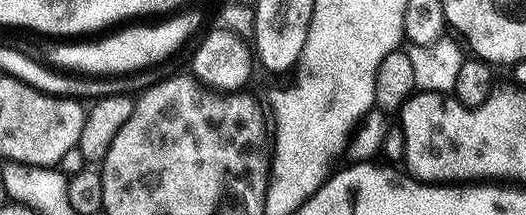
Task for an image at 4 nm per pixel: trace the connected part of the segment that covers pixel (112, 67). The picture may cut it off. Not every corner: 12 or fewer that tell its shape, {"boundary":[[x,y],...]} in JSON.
{"boundary":[[179,16],[103,44],[42,47],[44,65],[117,76],[162,65],[201,26]]}

